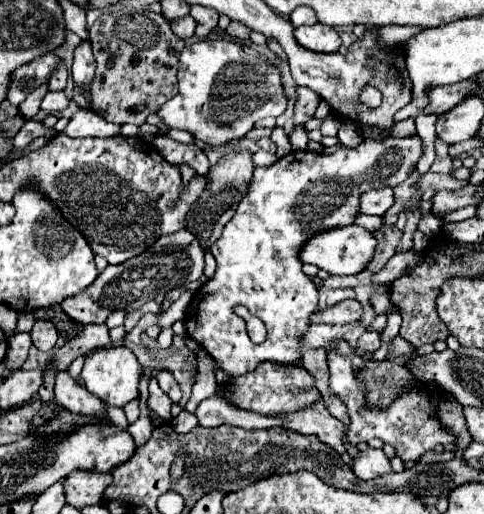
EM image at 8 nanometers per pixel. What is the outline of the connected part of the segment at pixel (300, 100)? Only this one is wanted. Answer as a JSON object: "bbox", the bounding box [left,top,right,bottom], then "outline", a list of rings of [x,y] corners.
{"bbox":[293,87,320,125],"outline":[[[297,87],[297,101],[295,101],[295,113],[293,113],[295,125],[305,125],[307,121],[311,121],[319,101],[320,97],[309,87]]]}

